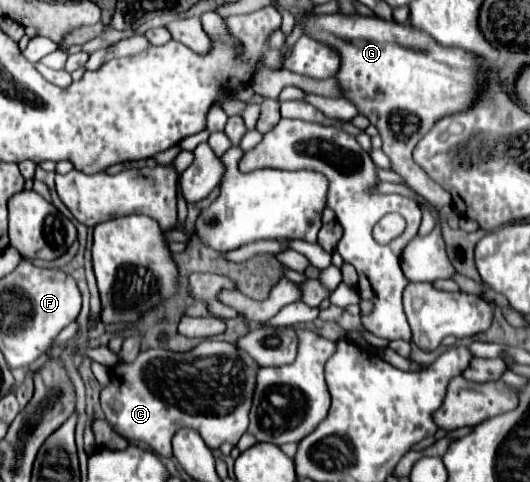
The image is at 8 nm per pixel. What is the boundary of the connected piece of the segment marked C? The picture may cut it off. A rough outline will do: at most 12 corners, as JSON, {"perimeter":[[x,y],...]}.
{"perimeter":[[233,342],[151,348],[101,392],[107,422],[165,458],[249,428],[257,370]]}

